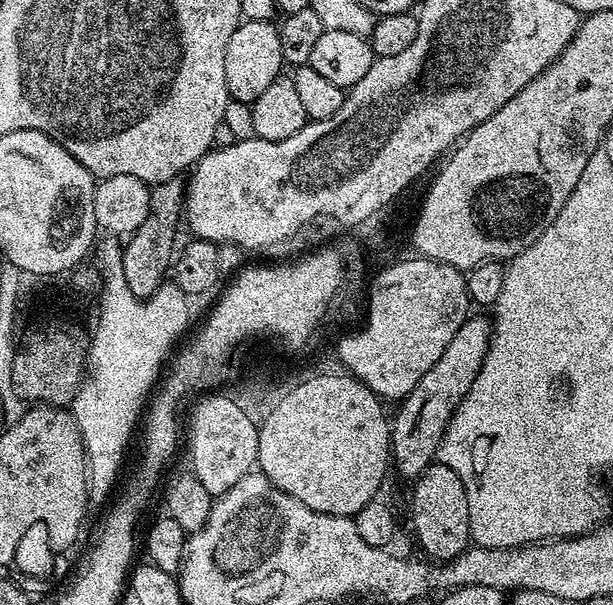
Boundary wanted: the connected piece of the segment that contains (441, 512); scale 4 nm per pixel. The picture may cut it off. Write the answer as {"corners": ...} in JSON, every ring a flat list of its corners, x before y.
{"corners":[[434,462,421,476,416,477,412,488,412,528,425,557,436,562,452,560,462,554,472,538,470,506,466,502,466,486,450,466]]}

